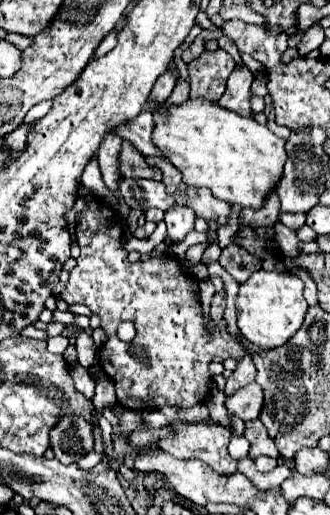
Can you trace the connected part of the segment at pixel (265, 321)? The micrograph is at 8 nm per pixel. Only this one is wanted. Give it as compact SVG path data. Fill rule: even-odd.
M257 270L247 282L239 284L237 294L237 326L241 334L263 350L285 344L303 324L307 302L303 298L303 282L289 272Z

